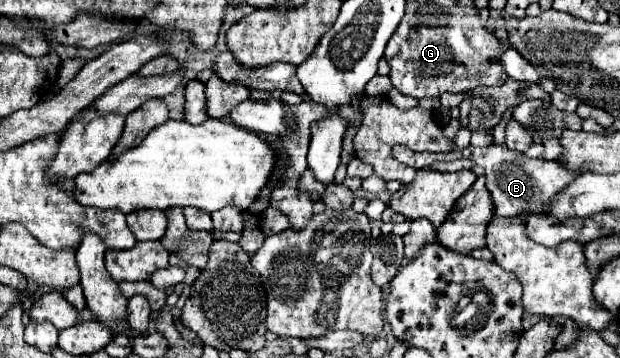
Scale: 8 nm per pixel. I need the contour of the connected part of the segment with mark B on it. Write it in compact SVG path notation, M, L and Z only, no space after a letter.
M469 145L461 151L461 155L485 169L487 189L491 193L497 217L515 217L521 213L539 215L543 213L543 209L547 209L547 201L551 201L551 197L557 197L577 177L577 173L563 169L559 161L527 159L523 153L511 151L503 145L489 145L489 147Z

